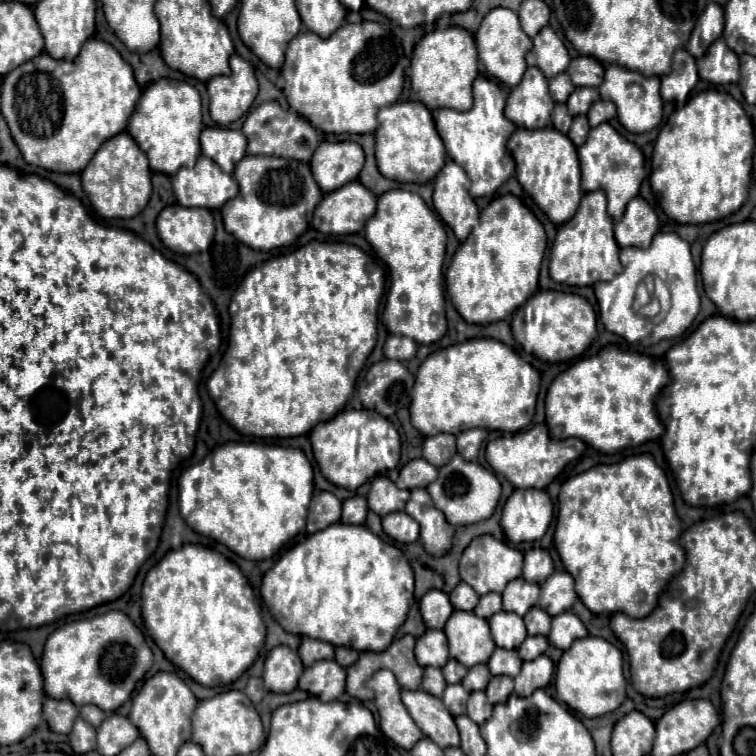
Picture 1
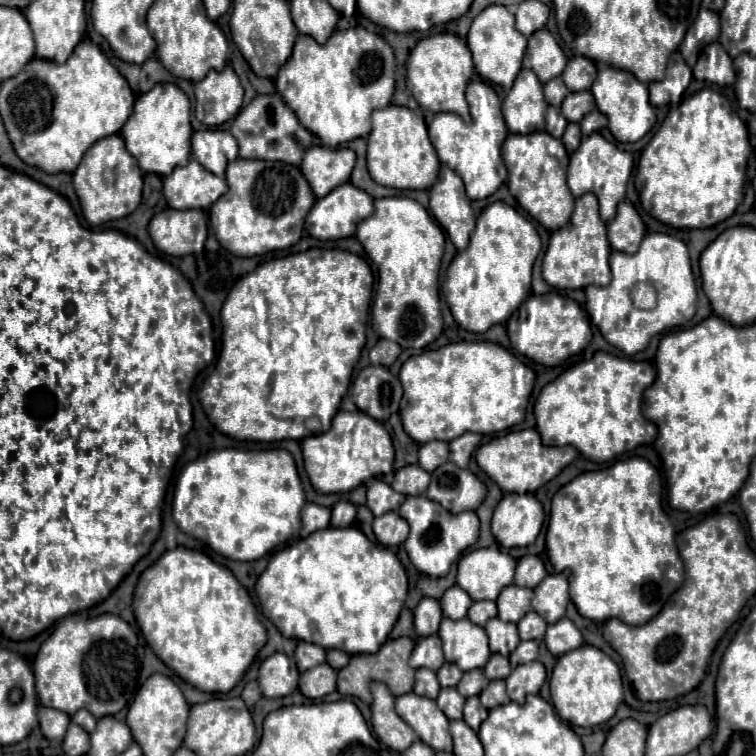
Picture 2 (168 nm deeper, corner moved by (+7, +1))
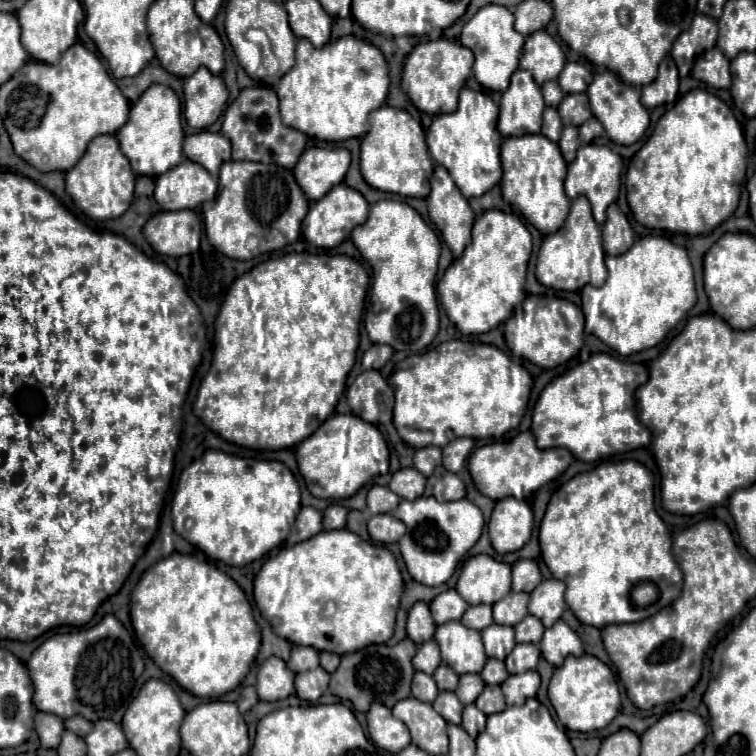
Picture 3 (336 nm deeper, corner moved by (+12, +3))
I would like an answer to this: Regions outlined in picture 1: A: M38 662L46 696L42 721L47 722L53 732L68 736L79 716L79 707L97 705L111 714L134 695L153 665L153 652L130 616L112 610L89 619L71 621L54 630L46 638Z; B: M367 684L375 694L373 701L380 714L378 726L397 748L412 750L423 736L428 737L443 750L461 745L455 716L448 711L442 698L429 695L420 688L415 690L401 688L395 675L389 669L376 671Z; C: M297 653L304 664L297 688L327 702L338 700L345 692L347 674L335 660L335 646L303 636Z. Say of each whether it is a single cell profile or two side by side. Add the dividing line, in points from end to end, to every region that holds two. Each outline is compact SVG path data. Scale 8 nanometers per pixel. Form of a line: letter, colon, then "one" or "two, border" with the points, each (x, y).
A: two, border (46, 697), (68, 698), (78, 708)
B: two, border (401, 688), (400, 698), (403, 705), (423, 735)
C: two, border (334, 660), (323, 659), (313, 662), (304, 668)

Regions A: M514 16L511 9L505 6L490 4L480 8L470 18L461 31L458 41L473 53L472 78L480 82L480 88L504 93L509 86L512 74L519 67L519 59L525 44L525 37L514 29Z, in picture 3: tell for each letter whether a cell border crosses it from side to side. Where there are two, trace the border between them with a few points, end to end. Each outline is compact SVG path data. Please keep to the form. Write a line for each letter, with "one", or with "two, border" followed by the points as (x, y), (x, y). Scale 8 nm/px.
A: one

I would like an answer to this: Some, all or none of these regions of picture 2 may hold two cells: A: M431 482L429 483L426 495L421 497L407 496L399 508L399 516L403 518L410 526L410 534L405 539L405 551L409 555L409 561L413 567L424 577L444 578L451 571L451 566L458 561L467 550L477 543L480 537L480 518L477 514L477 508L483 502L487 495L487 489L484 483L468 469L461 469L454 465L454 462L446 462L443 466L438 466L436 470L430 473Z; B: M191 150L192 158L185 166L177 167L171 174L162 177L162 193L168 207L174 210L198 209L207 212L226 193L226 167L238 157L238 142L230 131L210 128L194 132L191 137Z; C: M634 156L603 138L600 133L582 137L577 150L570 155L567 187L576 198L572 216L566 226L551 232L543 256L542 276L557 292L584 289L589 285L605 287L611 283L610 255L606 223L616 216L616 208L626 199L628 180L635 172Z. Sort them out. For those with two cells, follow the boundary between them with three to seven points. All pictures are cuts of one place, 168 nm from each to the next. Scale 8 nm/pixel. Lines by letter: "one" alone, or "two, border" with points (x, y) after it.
A: two, border (426, 494), (430, 499), (437, 501), (453, 512), (465, 509), (474, 509), (476, 511)
B: two, border (192, 157), (205, 168), (223, 178)
C: two, border (576, 198), (582, 193), (590, 192), (597, 200), (598, 214), (606, 222)

